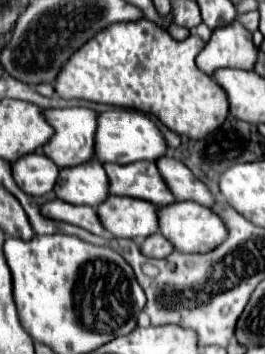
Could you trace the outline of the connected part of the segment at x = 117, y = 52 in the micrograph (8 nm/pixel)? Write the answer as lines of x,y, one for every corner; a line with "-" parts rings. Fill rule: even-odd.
146,18
116,22
70,56
56,76
54,90
66,100
84,98
154,114
178,134
204,138
226,120
228,100
224,90
196,66
194,60
202,48
200,36
176,42

